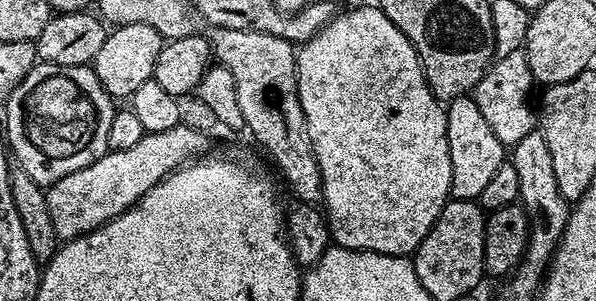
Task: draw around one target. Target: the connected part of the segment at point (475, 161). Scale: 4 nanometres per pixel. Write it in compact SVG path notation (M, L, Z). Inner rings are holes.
M473 96L455 97L453 101L446 105L446 122L448 123L448 151L452 155L452 187L450 196L455 201L472 201L478 198L480 191L492 179L492 174L496 172L507 160L507 146L502 145L500 139L496 137L496 131L488 125L488 120L484 119L483 112Z

